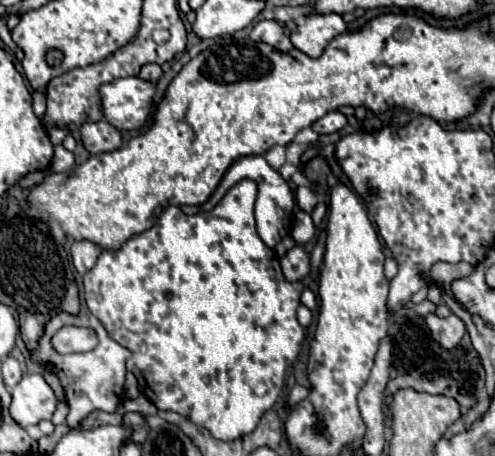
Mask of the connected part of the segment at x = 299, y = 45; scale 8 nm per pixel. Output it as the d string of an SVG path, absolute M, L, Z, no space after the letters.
M311 13L305 23L291 31L291 43L295 49L309 57L319 57L331 39L347 31L347 23L337 13Z

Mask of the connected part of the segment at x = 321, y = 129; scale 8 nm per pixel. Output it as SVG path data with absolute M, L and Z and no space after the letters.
M331 111L331 113L323 115L319 121L315 121L315 123L311 125L311 129L313 129L315 133L333 133L333 131L343 129L345 123L347 123L347 119L345 119L343 113Z

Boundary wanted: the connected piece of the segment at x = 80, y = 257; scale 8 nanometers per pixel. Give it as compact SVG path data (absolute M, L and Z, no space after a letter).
M75 241L75 243L71 245L71 257L73 257L75 269L77 269L81 275L87 273L87 271L95 265L95 261L97 261L97 257L99 257L101 251L103 251L103 249L101 249L99 245L95 245L93 241Z

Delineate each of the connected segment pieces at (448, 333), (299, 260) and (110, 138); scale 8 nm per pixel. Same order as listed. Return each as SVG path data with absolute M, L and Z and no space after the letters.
M427 315L427 327L431 329L431 335L435 341L439 341L445 349L455 349L461 341L461 337L467 333L465 323L457 315L449 317L437 317L437 315Z
M295 245L287 255L281 259L281 269L287 281L301 281L311 271L311 257L305 253L303 247Z
M105 119L97 123L83 123L81 137L83 137L83 145L91 155L103 151L115 151L121 147L121 133Z

